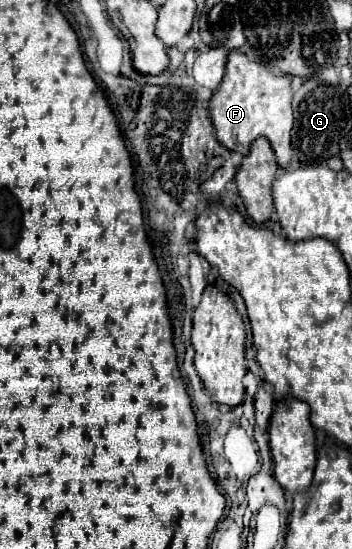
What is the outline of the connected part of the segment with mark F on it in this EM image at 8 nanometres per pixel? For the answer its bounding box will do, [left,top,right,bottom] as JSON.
[209,51,293,169]

